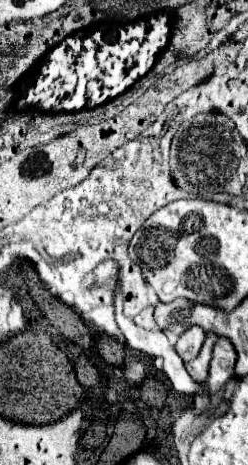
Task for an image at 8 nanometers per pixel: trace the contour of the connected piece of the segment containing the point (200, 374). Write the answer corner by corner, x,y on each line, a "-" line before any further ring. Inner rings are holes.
207,331
207,339
205,339
205,343
203,343
203,347
201,347
199,357
195,357
195,359
189,361
189,363
185,363
189,375
191,375
195,381
205,381
205,379
207,379
209,363
211,363
211,349
213,349
213,345
215,345
217,339
219,339
219,337
217,337
215,333

